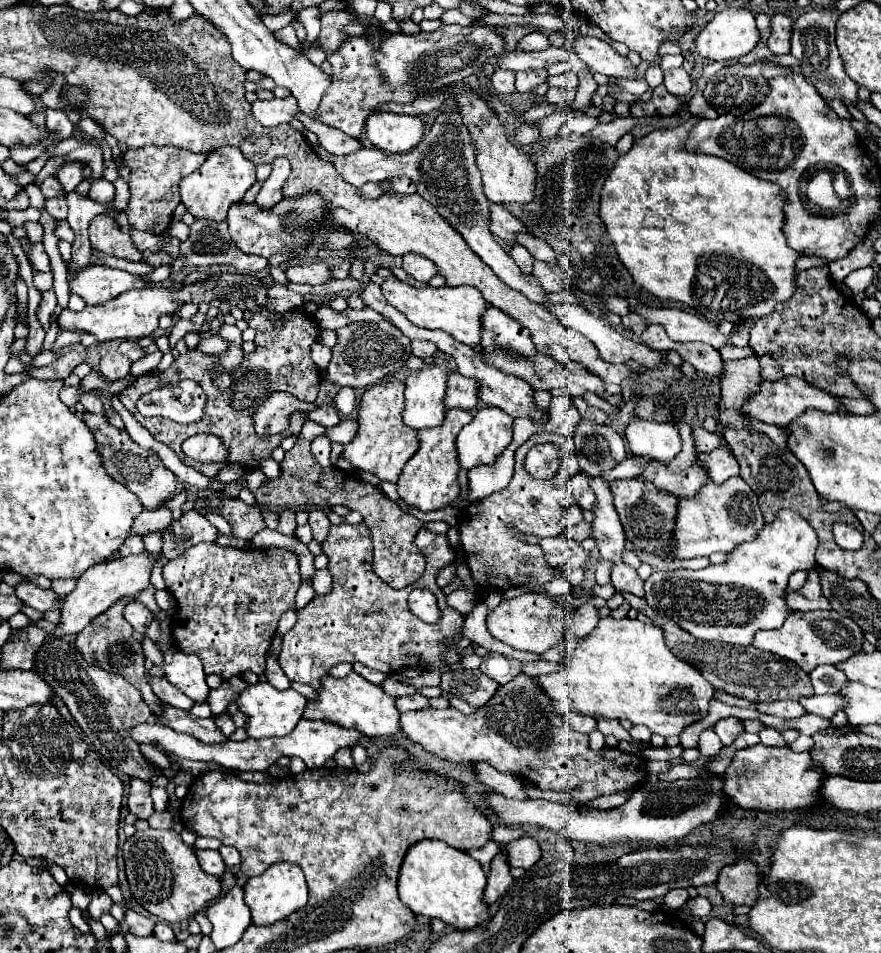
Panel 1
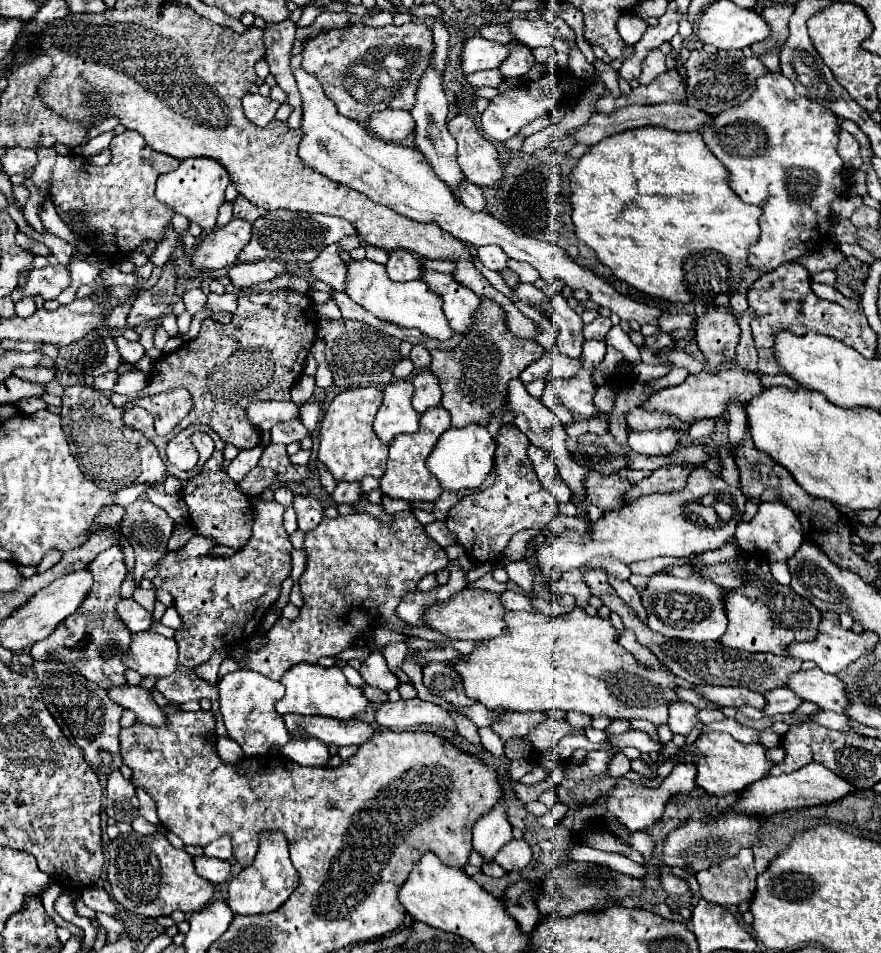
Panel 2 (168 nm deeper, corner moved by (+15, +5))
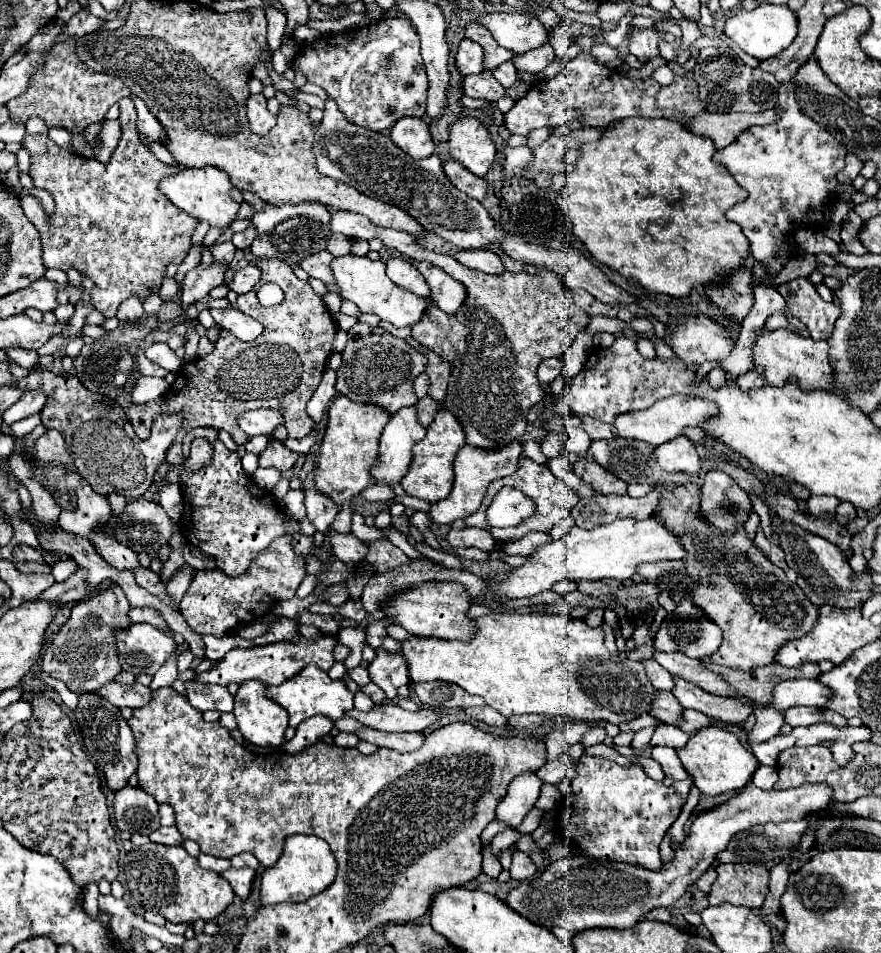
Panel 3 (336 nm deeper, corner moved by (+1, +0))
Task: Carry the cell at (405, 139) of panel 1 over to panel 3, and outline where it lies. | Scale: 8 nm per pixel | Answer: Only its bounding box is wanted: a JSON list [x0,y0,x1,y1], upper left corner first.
[390,118,434,158]

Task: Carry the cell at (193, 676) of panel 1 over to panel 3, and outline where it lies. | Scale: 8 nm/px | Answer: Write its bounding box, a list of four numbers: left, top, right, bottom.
[118,624,178,676]

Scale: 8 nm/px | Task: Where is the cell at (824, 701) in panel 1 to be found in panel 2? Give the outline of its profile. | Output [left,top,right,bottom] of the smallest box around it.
[762,687,802,717]

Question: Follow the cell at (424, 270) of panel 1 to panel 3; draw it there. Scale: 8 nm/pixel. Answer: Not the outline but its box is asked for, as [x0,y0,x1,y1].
[386,256,430,296]

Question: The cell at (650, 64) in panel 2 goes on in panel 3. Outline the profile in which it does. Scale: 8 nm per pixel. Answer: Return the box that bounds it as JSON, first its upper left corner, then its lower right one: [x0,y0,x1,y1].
[628,29,675,62]

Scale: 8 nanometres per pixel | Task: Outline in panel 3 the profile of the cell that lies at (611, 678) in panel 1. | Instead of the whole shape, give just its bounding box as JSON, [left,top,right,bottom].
[402,614,658,724]

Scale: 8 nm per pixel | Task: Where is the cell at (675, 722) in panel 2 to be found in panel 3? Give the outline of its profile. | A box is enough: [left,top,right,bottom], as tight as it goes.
[650,692,684,724]

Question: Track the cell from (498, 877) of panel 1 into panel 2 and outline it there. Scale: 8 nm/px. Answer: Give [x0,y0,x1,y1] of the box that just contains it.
[472,797,512,861]

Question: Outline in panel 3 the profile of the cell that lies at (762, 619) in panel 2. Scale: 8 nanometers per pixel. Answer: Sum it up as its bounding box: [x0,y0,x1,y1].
[656,484,818,668]

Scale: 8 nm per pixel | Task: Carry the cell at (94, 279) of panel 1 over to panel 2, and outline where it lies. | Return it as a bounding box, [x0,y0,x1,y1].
[10,263,70,301]

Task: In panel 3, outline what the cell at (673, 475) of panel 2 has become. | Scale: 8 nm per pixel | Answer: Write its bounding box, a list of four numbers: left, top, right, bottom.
[572,490,662,528]

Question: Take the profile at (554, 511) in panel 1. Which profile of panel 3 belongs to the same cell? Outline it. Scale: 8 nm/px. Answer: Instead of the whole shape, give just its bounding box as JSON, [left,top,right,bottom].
[464,456,578,544]

